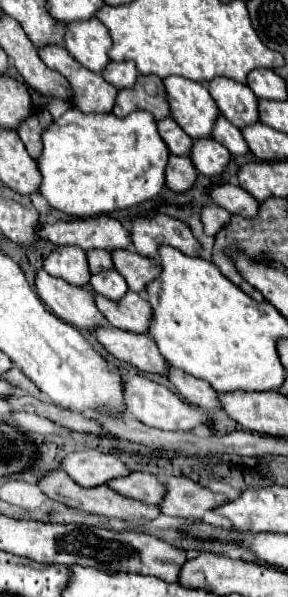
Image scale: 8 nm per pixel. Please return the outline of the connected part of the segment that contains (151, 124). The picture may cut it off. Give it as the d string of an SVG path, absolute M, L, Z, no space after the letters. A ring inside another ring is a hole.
M71 107L43 133L43 153L37 159L37 165L43 175L39 193L49 201L51 207L73 217L107 215L155 199L165 187L167 161L169 149L165 147L165 141L157 131L157 121L151 113L135 111L129 117L119 119L113 113L87 115Z

